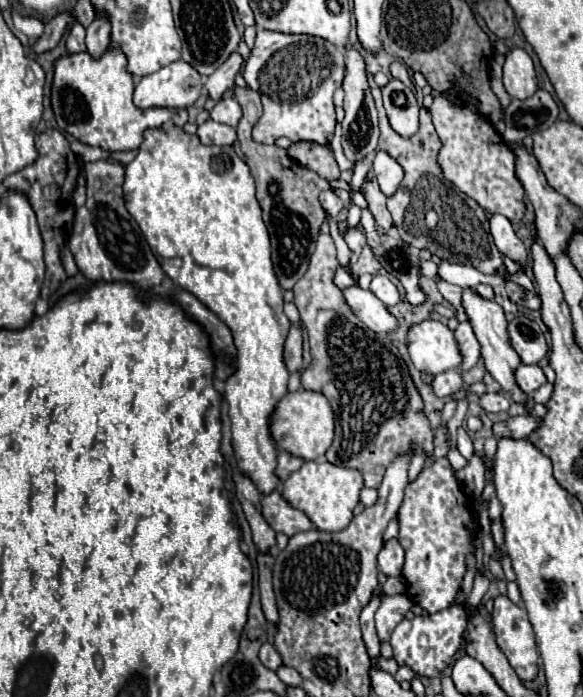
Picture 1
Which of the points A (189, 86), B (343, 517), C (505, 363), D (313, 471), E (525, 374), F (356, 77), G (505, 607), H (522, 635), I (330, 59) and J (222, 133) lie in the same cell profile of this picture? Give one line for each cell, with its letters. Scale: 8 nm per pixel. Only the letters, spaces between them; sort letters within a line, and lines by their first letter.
A
B D
C
E
F
G H
I
J

